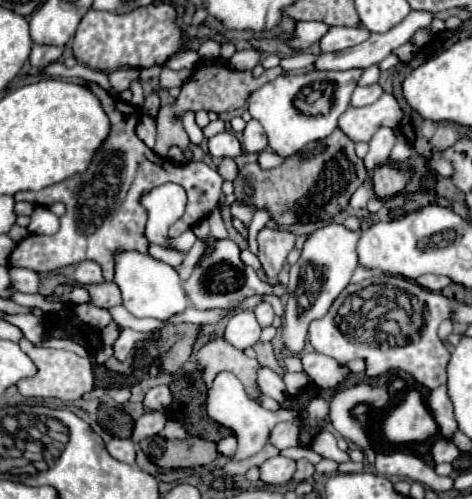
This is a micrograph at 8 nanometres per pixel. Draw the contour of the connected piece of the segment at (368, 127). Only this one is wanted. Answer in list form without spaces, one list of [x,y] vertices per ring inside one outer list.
[[[384,93],[376,103],[368,107],[350,107],[338,121],[338,127],[352,141],[370,141],[378,127],[398,127],[402,121],[402,109],[394,95]]]

